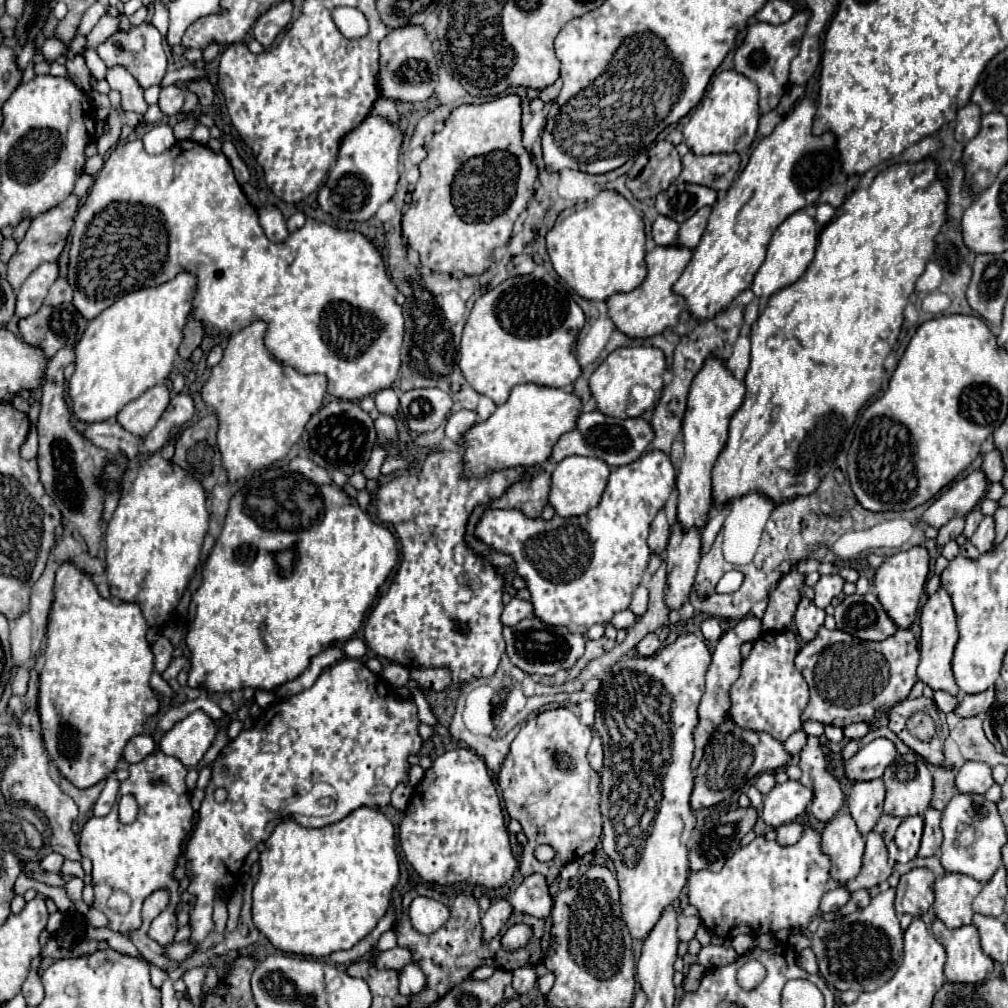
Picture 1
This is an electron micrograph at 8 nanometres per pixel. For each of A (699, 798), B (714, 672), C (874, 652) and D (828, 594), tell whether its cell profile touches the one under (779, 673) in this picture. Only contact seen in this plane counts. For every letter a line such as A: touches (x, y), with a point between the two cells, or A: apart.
A: touches (754, 730)
B: touches (730, 686)
C: touches (805, 682)
D: apart

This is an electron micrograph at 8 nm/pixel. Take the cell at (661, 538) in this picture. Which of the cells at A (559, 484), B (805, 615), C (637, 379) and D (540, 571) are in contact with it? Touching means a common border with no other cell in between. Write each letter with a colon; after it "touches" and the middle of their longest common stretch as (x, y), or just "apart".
A: apart
B: apart
C: apart
D: touches (648, 531)

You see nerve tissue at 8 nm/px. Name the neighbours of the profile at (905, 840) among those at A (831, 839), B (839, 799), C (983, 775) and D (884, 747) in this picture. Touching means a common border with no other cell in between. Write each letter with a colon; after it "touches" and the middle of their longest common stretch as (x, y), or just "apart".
A: apart
B: apart
C: apart
D: apart

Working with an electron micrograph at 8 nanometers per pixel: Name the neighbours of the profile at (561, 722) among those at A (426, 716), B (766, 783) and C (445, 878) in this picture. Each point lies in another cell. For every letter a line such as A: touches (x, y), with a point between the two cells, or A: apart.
A: apart
B: apart
C: touches (500, 797)

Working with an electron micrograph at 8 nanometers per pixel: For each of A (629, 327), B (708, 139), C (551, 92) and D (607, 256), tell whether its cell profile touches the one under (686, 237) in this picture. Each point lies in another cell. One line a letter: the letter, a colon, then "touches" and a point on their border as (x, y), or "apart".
A: touches (684, 246)
B: apart
C: apart
D: apart

